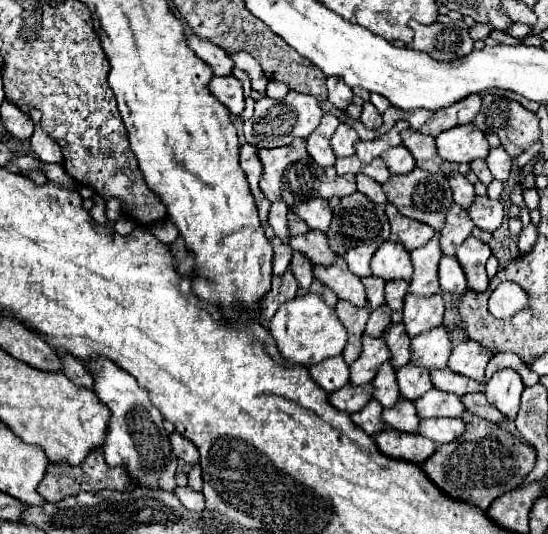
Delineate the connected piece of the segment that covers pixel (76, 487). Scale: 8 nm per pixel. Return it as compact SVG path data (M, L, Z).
M92 449L78 467L70 467L66 463L50 463L48 469L46 469L44 479L38 485L38 493L44 497L44 501L58 503L64 497L78 495L80 491L110 489L110 491L120 491L122 493L122 491L132 491L134 487L138 487L138 483L134 483L134 479L130 479L130 475L126 475L126 467L108 467L106 461L104 461L102 449Z

